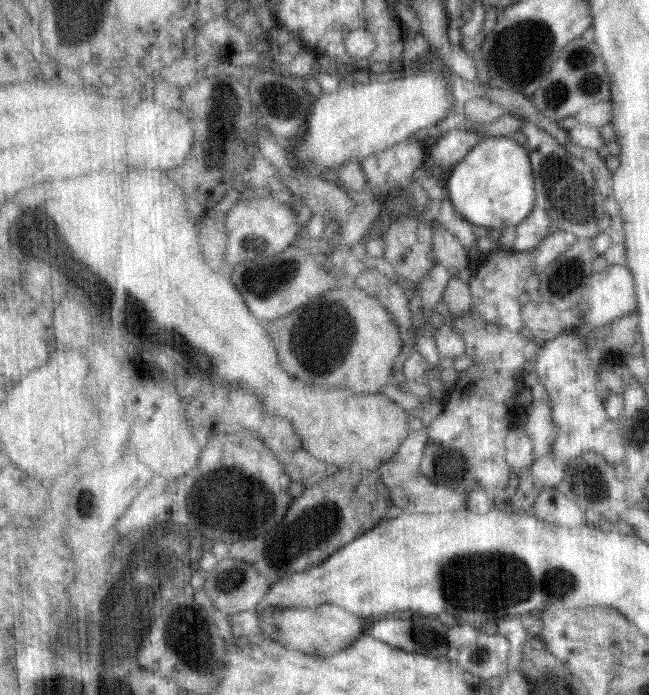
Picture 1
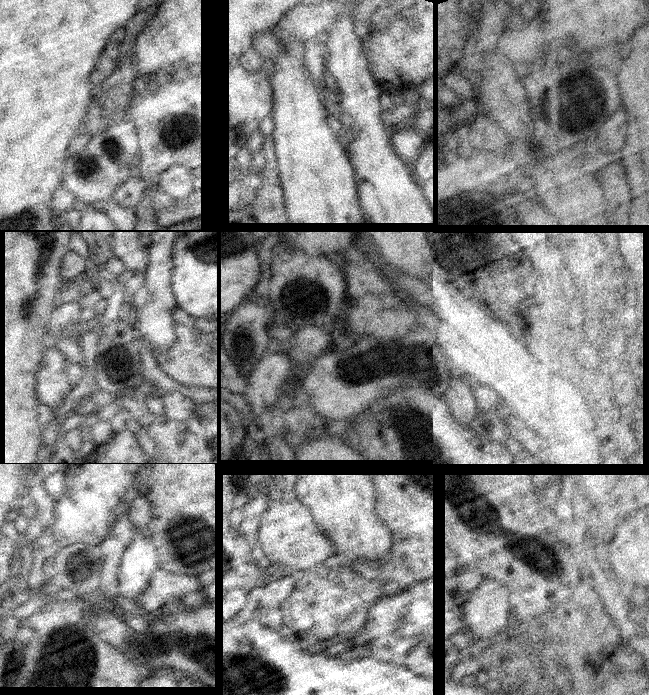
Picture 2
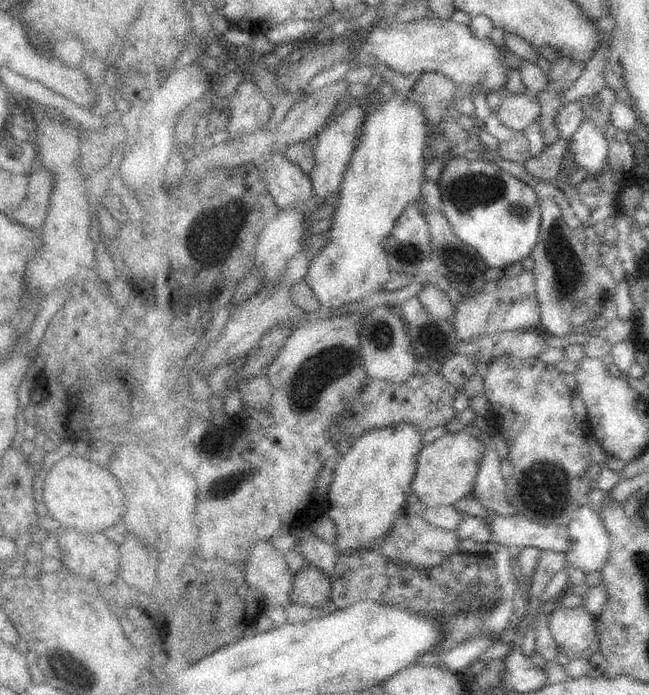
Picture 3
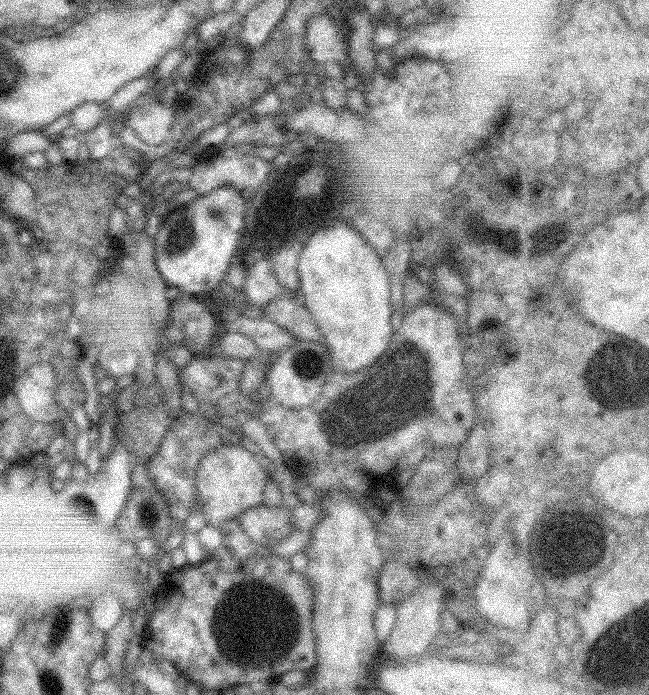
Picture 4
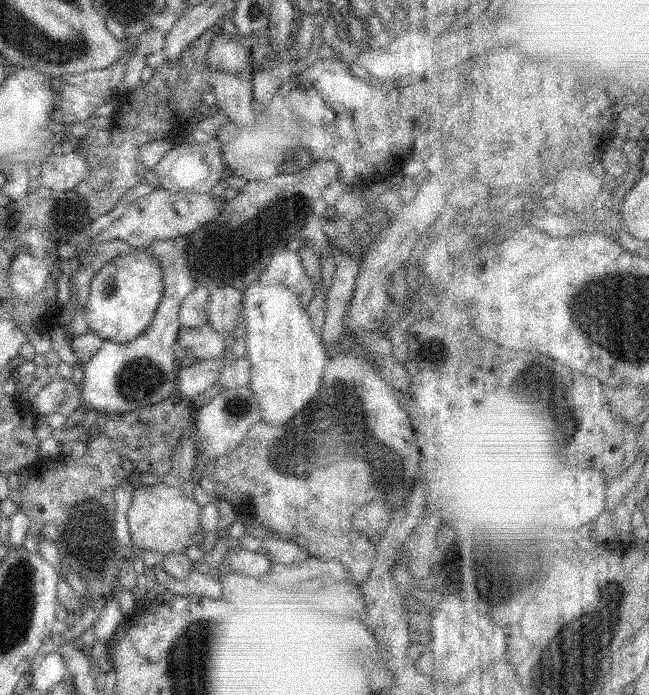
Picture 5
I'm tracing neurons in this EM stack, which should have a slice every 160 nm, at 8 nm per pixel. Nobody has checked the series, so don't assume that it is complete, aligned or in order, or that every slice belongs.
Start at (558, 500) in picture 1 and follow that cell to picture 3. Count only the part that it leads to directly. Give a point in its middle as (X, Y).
(518, 531)

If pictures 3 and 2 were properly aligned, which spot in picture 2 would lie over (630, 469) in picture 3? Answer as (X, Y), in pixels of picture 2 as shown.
(96, 529)

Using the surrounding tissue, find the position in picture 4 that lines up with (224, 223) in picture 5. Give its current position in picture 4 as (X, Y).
(306, 186)

